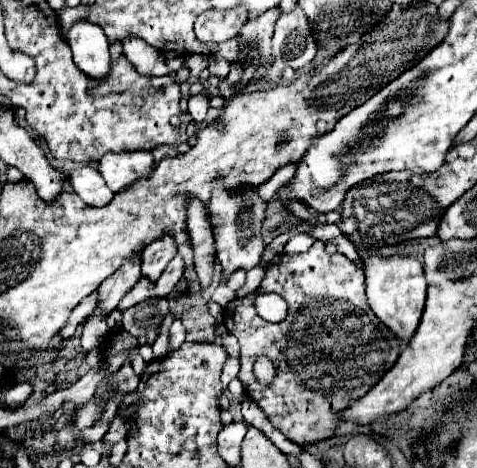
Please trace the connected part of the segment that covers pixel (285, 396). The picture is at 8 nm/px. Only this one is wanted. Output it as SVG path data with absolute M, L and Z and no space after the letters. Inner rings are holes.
M316 240L308 252L302 254L278 254L266 266L266 276L260 288L244 298L232 300L224 308L224 324L230 334L234 334L240 342L240 374L238 378L244 384L248 396L266 412L268 420L278 428L288 440L298 446L306 446L310 442L318 442L334 434L336 412L350 406L352 400L364 396L384 374L394 366L400 354L398 340L394 334L374 316L368 306L368 298L364 292L364 274L350 262L344 254L328 254L324 242ZM276 292L288 304L288 316L282 322L268 322L258 316L254 300L258 294ZM264 354L272 360L276 368L274 382L270 386L262 386L256 382L252 374L254 360Z

